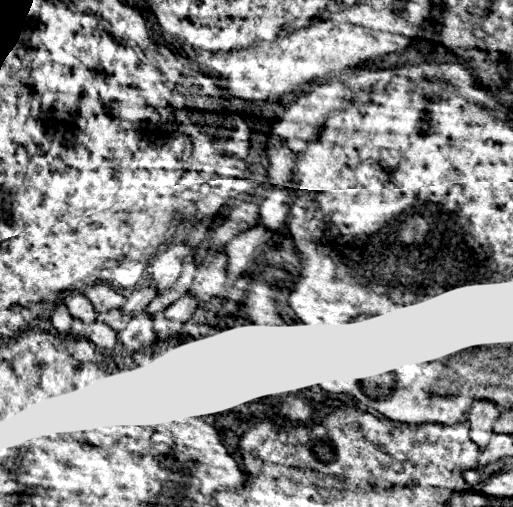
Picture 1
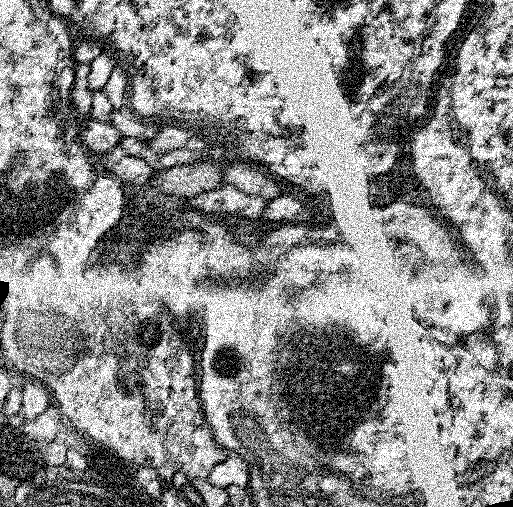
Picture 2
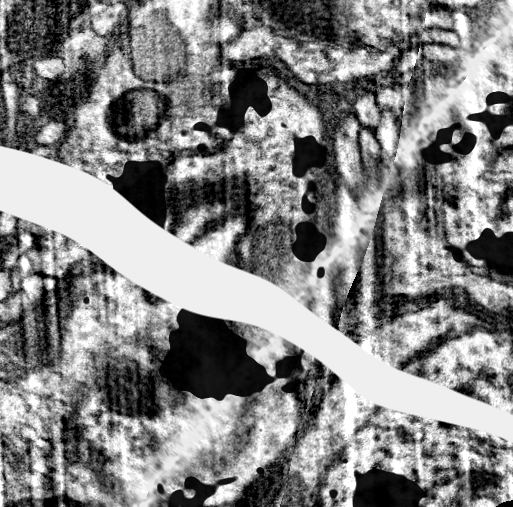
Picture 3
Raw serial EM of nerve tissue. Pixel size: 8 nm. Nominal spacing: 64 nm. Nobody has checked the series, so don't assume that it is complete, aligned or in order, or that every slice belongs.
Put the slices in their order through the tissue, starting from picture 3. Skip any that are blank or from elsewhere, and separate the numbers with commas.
3, 2, 1

